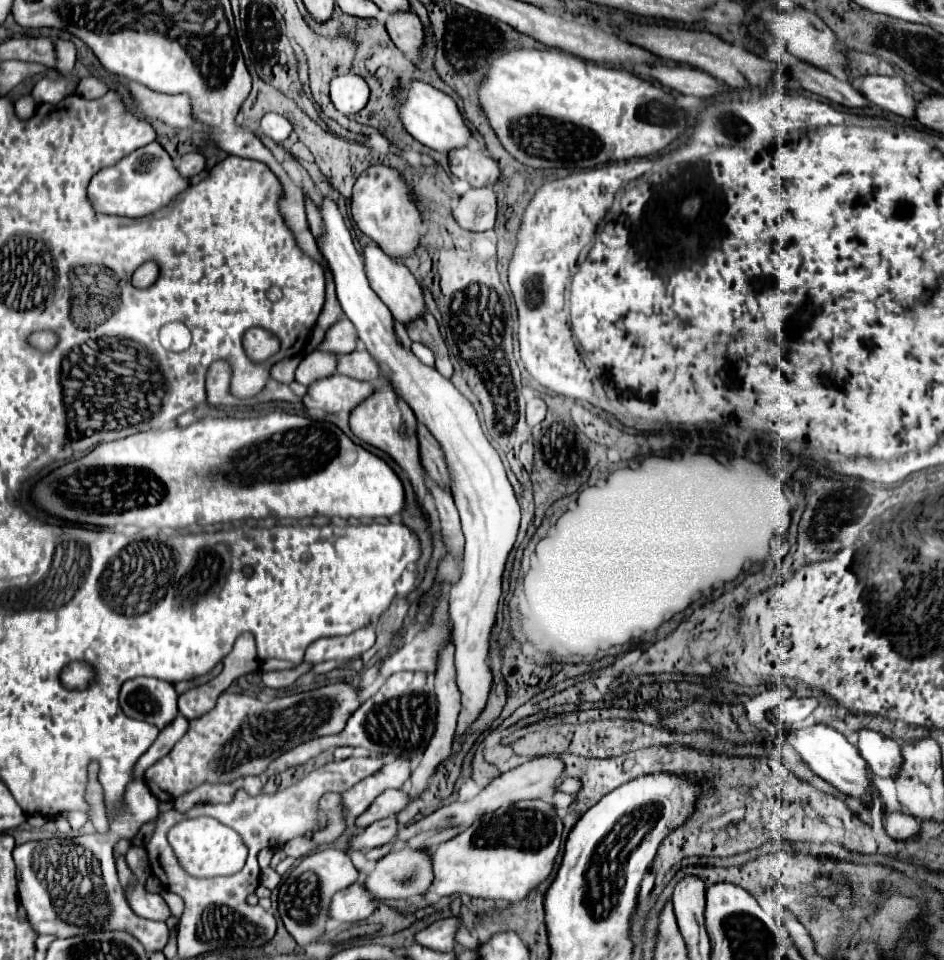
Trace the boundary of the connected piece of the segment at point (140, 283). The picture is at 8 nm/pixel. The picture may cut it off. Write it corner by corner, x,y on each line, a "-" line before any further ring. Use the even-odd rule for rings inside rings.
148,260
148,262
144,262
144,264
134,272
132,284
134,284
136,288
148,288
148,286
152,286
152,284
156,282
158,272
160,272
160,268
156,266
156,262
154,262
154,260

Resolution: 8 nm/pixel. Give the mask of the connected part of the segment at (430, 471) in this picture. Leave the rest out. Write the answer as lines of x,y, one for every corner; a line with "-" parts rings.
418,424
418,444
420,444
420,462
426,474
434,482
450,482
448,468
444,468
444,456
440,454
440,446
424,424

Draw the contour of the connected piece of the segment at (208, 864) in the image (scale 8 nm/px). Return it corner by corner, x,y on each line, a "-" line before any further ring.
198,816
192,820
178,822
176,826
168,830
168,842
174,848
176,856
180,858
180,864
192,876
202,876
202,878
220,876
220,874
236,874
238,870
242,870
248,856
248,848
242,842
242,836
208,816

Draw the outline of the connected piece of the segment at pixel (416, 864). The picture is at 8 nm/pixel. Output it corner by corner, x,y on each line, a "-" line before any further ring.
404,848
400,852
390,852
382,860
376,862
372,872
366,872
362,878
362,886
378,900
398,900
398,898
414,898
424,894
432,882
432,870
428,870
428,852

